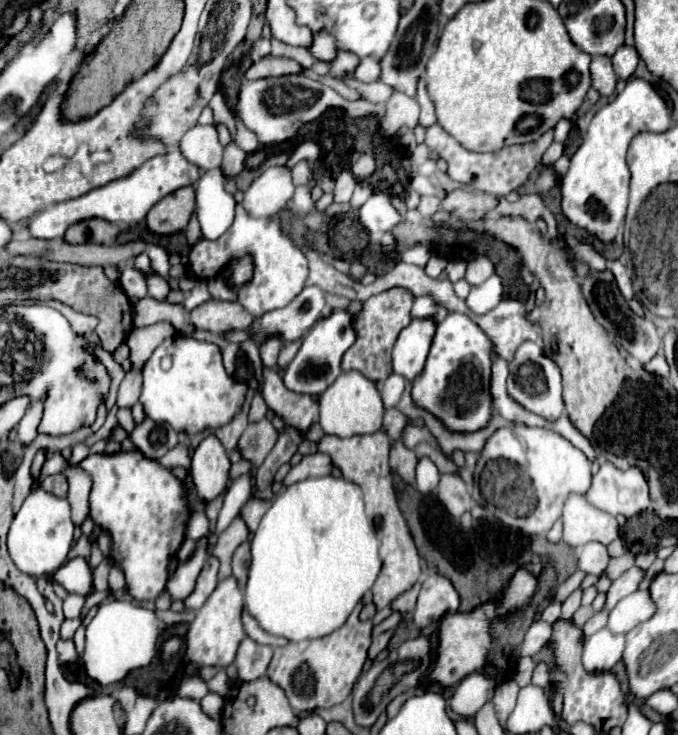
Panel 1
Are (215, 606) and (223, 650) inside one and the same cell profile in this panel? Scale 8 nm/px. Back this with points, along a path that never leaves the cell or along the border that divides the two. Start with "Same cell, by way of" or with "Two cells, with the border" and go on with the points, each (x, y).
Same cell, by way of (223, 636)

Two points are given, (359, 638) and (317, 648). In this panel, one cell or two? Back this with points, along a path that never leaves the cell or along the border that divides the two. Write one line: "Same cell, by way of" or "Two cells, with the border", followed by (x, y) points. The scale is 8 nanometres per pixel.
Same cell, by way of (339, 647)

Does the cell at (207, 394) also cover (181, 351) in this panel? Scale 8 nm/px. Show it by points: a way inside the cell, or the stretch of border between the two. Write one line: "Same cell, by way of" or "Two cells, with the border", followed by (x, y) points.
Same cell, by way of (209, 382)

